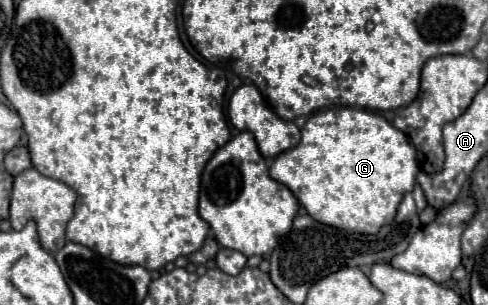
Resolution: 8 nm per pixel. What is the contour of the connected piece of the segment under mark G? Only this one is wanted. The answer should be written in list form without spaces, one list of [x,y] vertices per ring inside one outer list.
[[[345,106],[311,114],[301,128],[301,142],[293,150],[279,154],[269,172],[273,180],[285,184],[297,196],[317,222],[355,234],[377,234],[381,226],[393,222],[403,196],[413,190],[419,164],[415,146],[401,130],[375,112]]]

